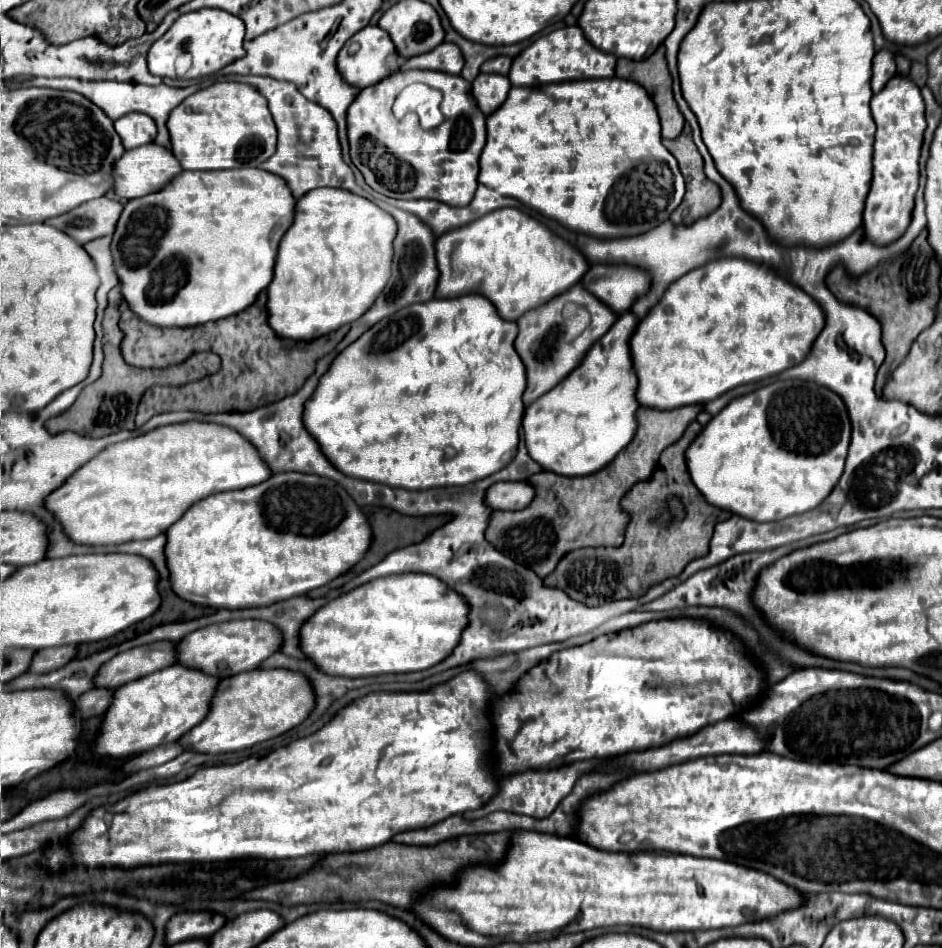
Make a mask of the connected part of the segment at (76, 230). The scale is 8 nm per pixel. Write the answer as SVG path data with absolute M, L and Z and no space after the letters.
M101 196L95 200L83 202L81 206L69 210L57 218L49 218L49 220L45 220L45 224L59 228L61 232L75 238L79 244L85 244L99 236L113 234L121 210L123 210L121 202Z

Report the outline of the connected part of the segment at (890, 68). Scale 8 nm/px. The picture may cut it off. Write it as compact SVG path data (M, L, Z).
M887 50L877 52L873 58L873 78L871 78L873 92L881 92L881 88L885 88L885 82L889 82L889 78L893 78L895 74L897 68L895 68L893 54Z

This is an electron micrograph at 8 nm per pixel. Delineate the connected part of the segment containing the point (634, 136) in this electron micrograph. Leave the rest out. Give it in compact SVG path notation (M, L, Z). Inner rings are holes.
M621 78L511 88L501 108L487 116L487 144L479 162L481 184L595 238L645 234L669 220L685 194L685 180L677 160L661 142L655 104L639 84Z

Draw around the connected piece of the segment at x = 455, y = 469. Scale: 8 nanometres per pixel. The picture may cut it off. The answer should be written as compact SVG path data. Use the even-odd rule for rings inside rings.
M465 294L459 298L447 300L429 300L411 304L401 308L399 312L387 316L385 320L371 326L363 332L353 344L349 344L343 352L335 356L325 376L319 380L315 394L305 404L303 422L305 430L317 440L325 458L343 474L359 480L371 480L375 484L387 484L391 488L405 488L405 490L429 490L439 486L465 486L485 476L495 474L497 470L505 468L513 456L517 454L519 444L519 426L523 418L523 390L525 390L525 366L513 348L513 340L517 336L517 324L505 322L497 316L495 306L477 294Z

